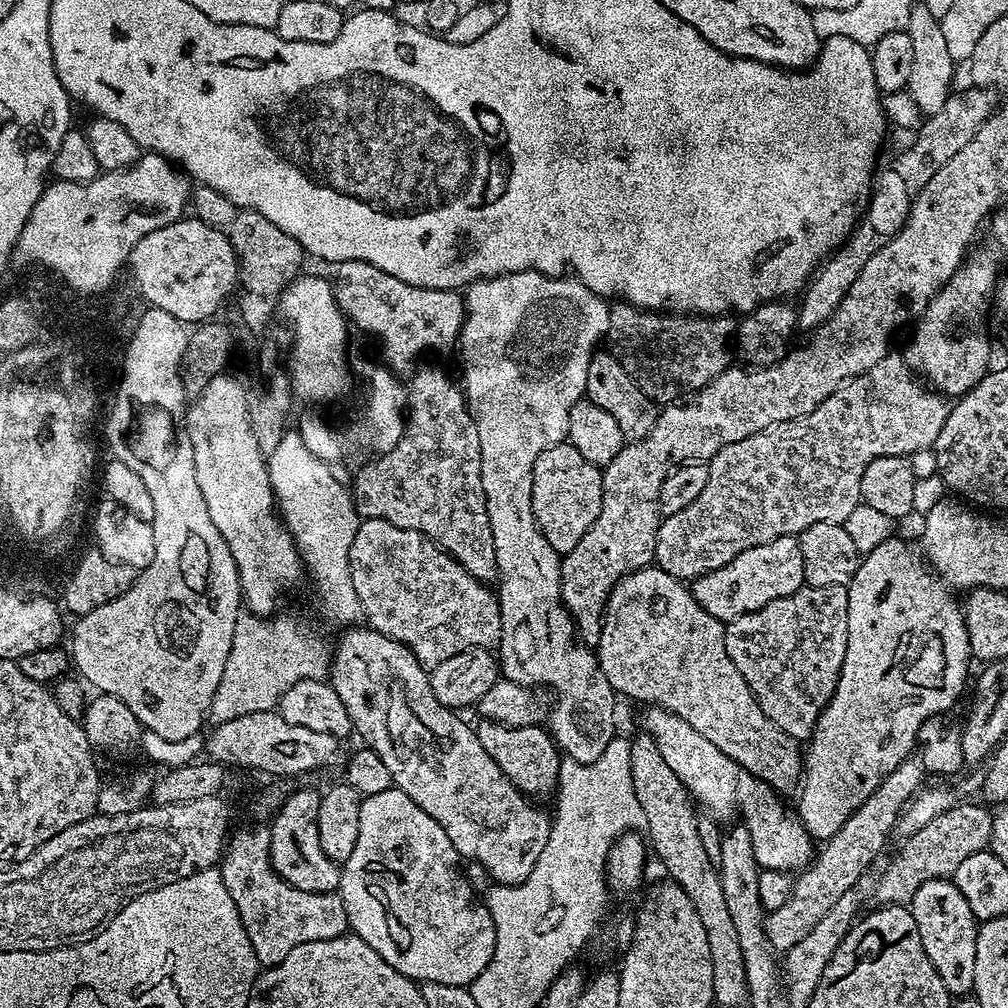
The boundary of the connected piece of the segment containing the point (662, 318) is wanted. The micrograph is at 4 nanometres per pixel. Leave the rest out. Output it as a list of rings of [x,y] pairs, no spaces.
[[[616,302],[609,307],[608,314],[610,316],[610,326],[608,327],[607,343],[610,345],[610,351],[616,357],[617,362],[622,366],[622,370],[626,370],[626,374],[630,374],[630,378],[642,390],[642,394],[649,396],[651,400],[655,400],[657,405],[667,406],[683,401],[685,398],[691,397],[693,394],[702,391],[707,384],[712,381],[718,374],[725,372],[730,367],[728,360],[728,348],[730,352],[730,341],[734,336],[734,320],[728,314],[669,314],[666,312],[646,312],[643,308],[635,308],[632,304]]]

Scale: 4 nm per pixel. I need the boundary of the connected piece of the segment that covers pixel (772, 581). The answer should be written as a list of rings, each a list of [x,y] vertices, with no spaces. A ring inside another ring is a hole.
[[[783,536],[774,538],[774,542],[742,550],[742,554],[726,566],[691,581],[690,587],[698,606],[702,606],[706,614],[714,614],[714,618],[722,622],[737,620],[742,614],[750,614],[805,587],[800,541],[794,536]]]

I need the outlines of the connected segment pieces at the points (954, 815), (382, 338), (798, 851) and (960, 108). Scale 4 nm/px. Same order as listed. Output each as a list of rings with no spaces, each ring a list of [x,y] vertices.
[[[957,802],[950,810],[946,810],[946,814],[938,814],[934,822],[922,826],[918,834],[907,837],[876,880],[875,903],[880,906],[907,905],[914,894],[918,894],[920,886],[931,880],[952,877],[960,863],[970,858],[970,854],[985,851],[992,843],[993,813],[983,803],[980,804]]]
[[[344,260],[335,265],[334,271],[336,277],[330,280],[332,293],[345,321],[380,343],[383,363],[393,372],[411,373],[423,352],[457,347],[464,325],[464,296],[459,291],[410,286],[410,282],[402,282],[402,278],[394,278],[394,274],[361,260]]]
[[[648,706],[644,711],[643,731],[658,746],[658,752],[666,761],[666,766],[674,770],[678,782],[686,786],[689,796],[705,813],[725,822],[731,816],[740,815],[742,827],[750,834],[754,846],[754,858],[761,868],[782,870],[789,874],[799,873],[808,867],[814,859],[814,841],[804,829],[804,824],[791,811],[784,809],[784,804],[776,789],[765,780],[750,774],[734,758],[722,754],[714,742],[702,738],[690,722],[678,718],[665,708]]]
[[[970,86],[963,93],[955,91],[948,96],[941,110],[927,117],[917,129],[915,140],[904,152],[900,153],[887,165],[891,172],[897,172],[906,192],[906,207],[912,204],[926,183],[976,136],[980,126],[991,117],[998,106],[997,91],[990,86]]]

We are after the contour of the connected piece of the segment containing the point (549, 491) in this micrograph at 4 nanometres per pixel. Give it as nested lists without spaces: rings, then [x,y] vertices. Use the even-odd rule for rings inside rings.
[[[534,462],[532,471],[532,509],[539,523],[542,534],[550,546],[561,554],[574,550],[578,542],[582,542],[582,534],[594,526],[594,520],[590,520],[590,498],[588,498],[588,486],[582,484],[582,476],[572,476],[572,466],[538,466]]]

